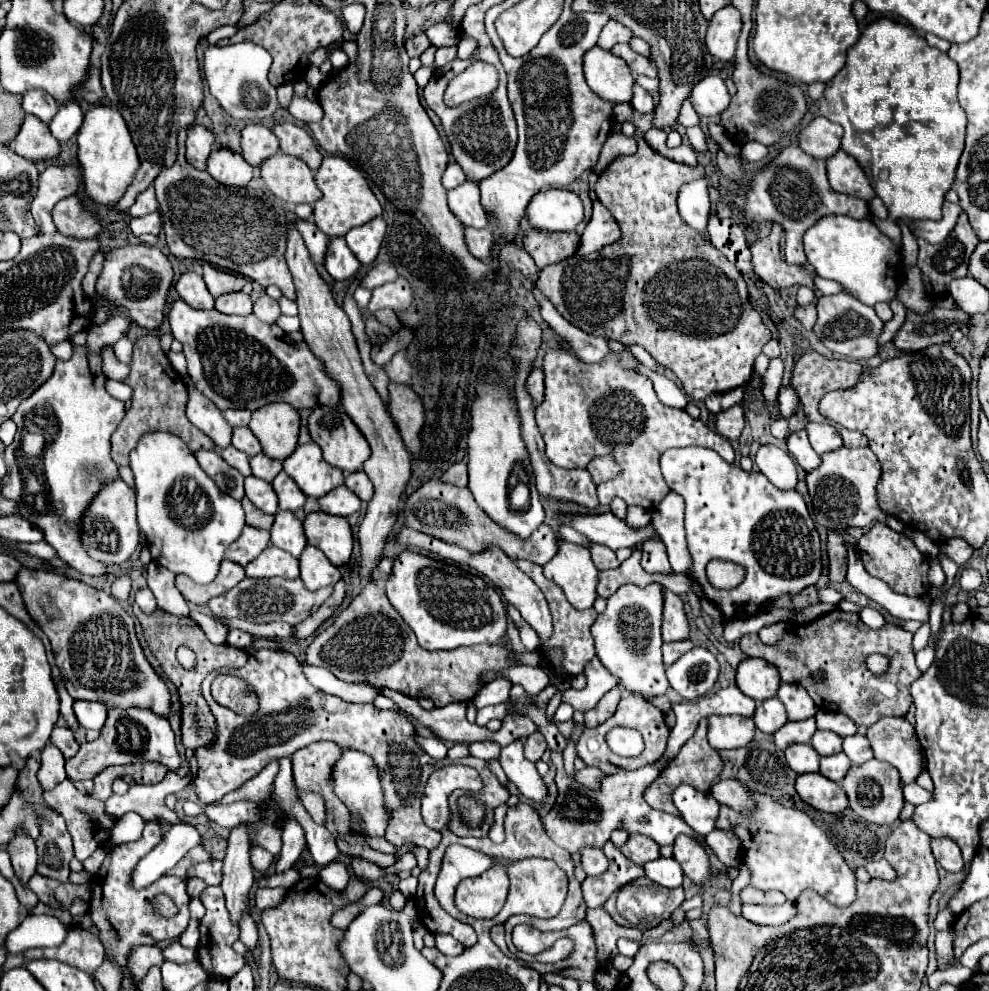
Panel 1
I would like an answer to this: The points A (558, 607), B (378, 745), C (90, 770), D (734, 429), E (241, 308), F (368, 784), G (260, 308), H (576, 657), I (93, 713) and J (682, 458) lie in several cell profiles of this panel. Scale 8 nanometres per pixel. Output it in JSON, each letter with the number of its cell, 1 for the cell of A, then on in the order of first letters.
{"A":1,"B":2,"C":3,"D":4,"E":5,"F":6,"G":7,"H":1,"I":8,"J":9}

